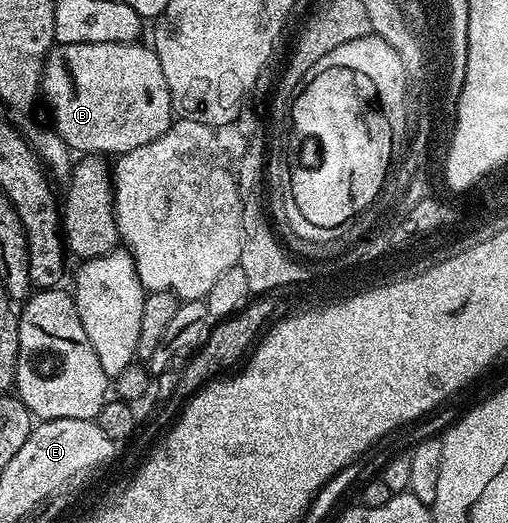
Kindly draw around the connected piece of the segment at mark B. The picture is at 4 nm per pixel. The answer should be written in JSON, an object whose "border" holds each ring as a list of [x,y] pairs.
{"border":[[[144,42],[57,43],[44,63],[40,90],[43,103],[52,107],[51,123],[57,134],[76,154],[103,154],[108,158],[119,158],[130,150],[138,150],[138,146],[146,146],[146,142],[154,142],[154,138],[162,138],[174,122],[170,86],[166,86],[162,62],[155,47],[148,45],[147,48]]]}

